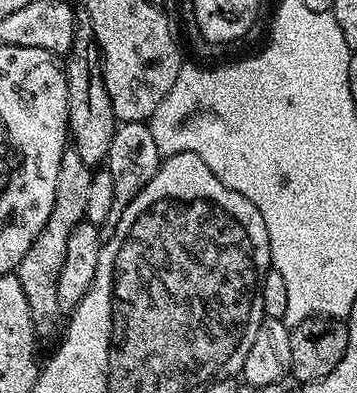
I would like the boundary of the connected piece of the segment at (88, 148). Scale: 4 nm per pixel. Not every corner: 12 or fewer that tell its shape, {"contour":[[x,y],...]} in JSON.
{"contour":[[76,26],[65,56],[69,139],[95,169],[117,120],[103,55],[90,26]]}

